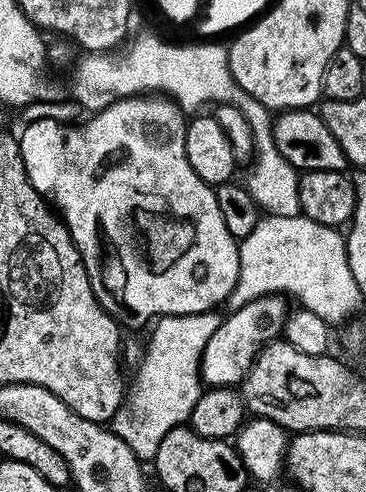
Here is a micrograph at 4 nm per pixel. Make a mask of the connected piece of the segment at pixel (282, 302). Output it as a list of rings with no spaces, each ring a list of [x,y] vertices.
[[[262,294],[257,300],[245,304],[241,308],[231,310],[220,321],[217,332],[209,336],[209,344],[205,346],[201,368],[204,383],[208,387],[238,387],[249,368],[257,360],[263,347],[276,341],[282,335],[283,326],[287,323],[289,313],[288,299],[282,294]]]

